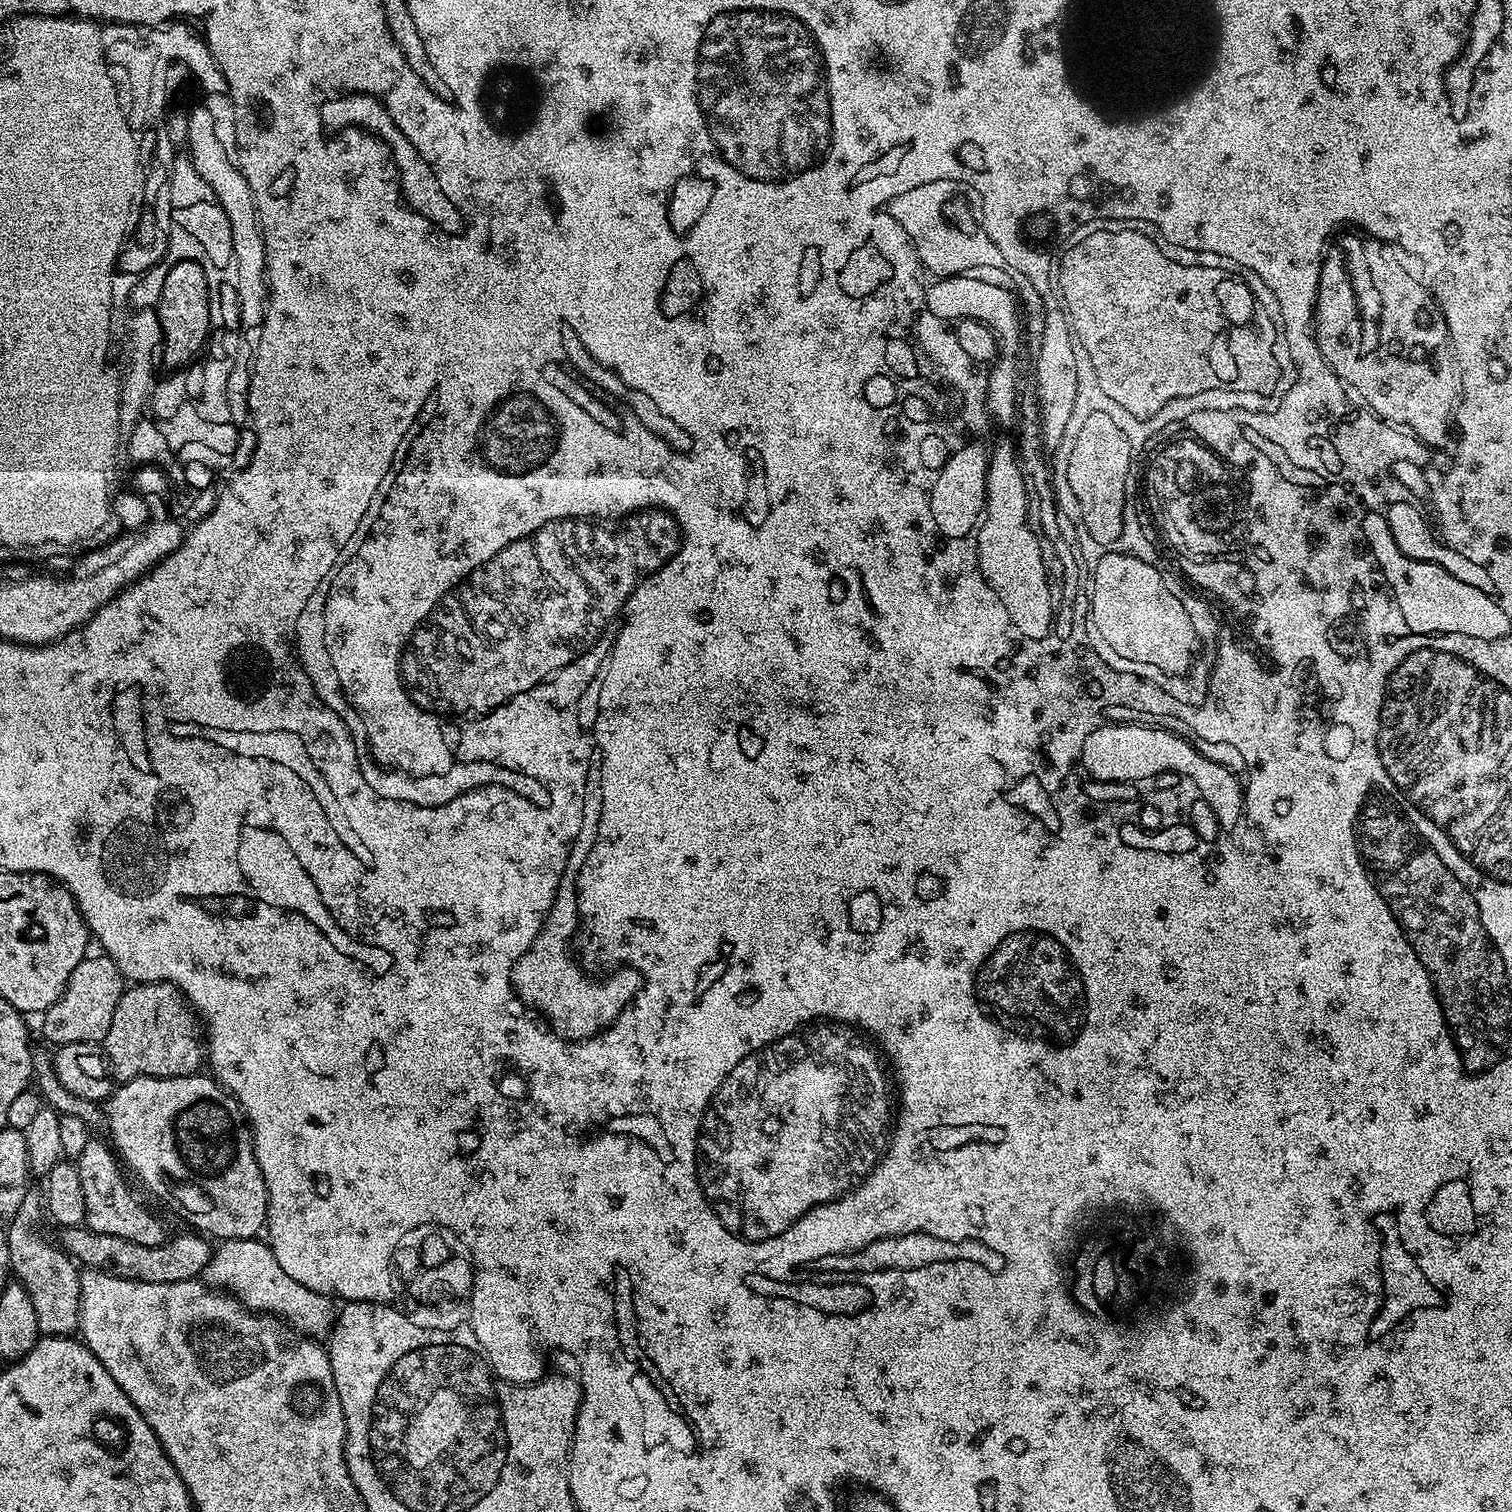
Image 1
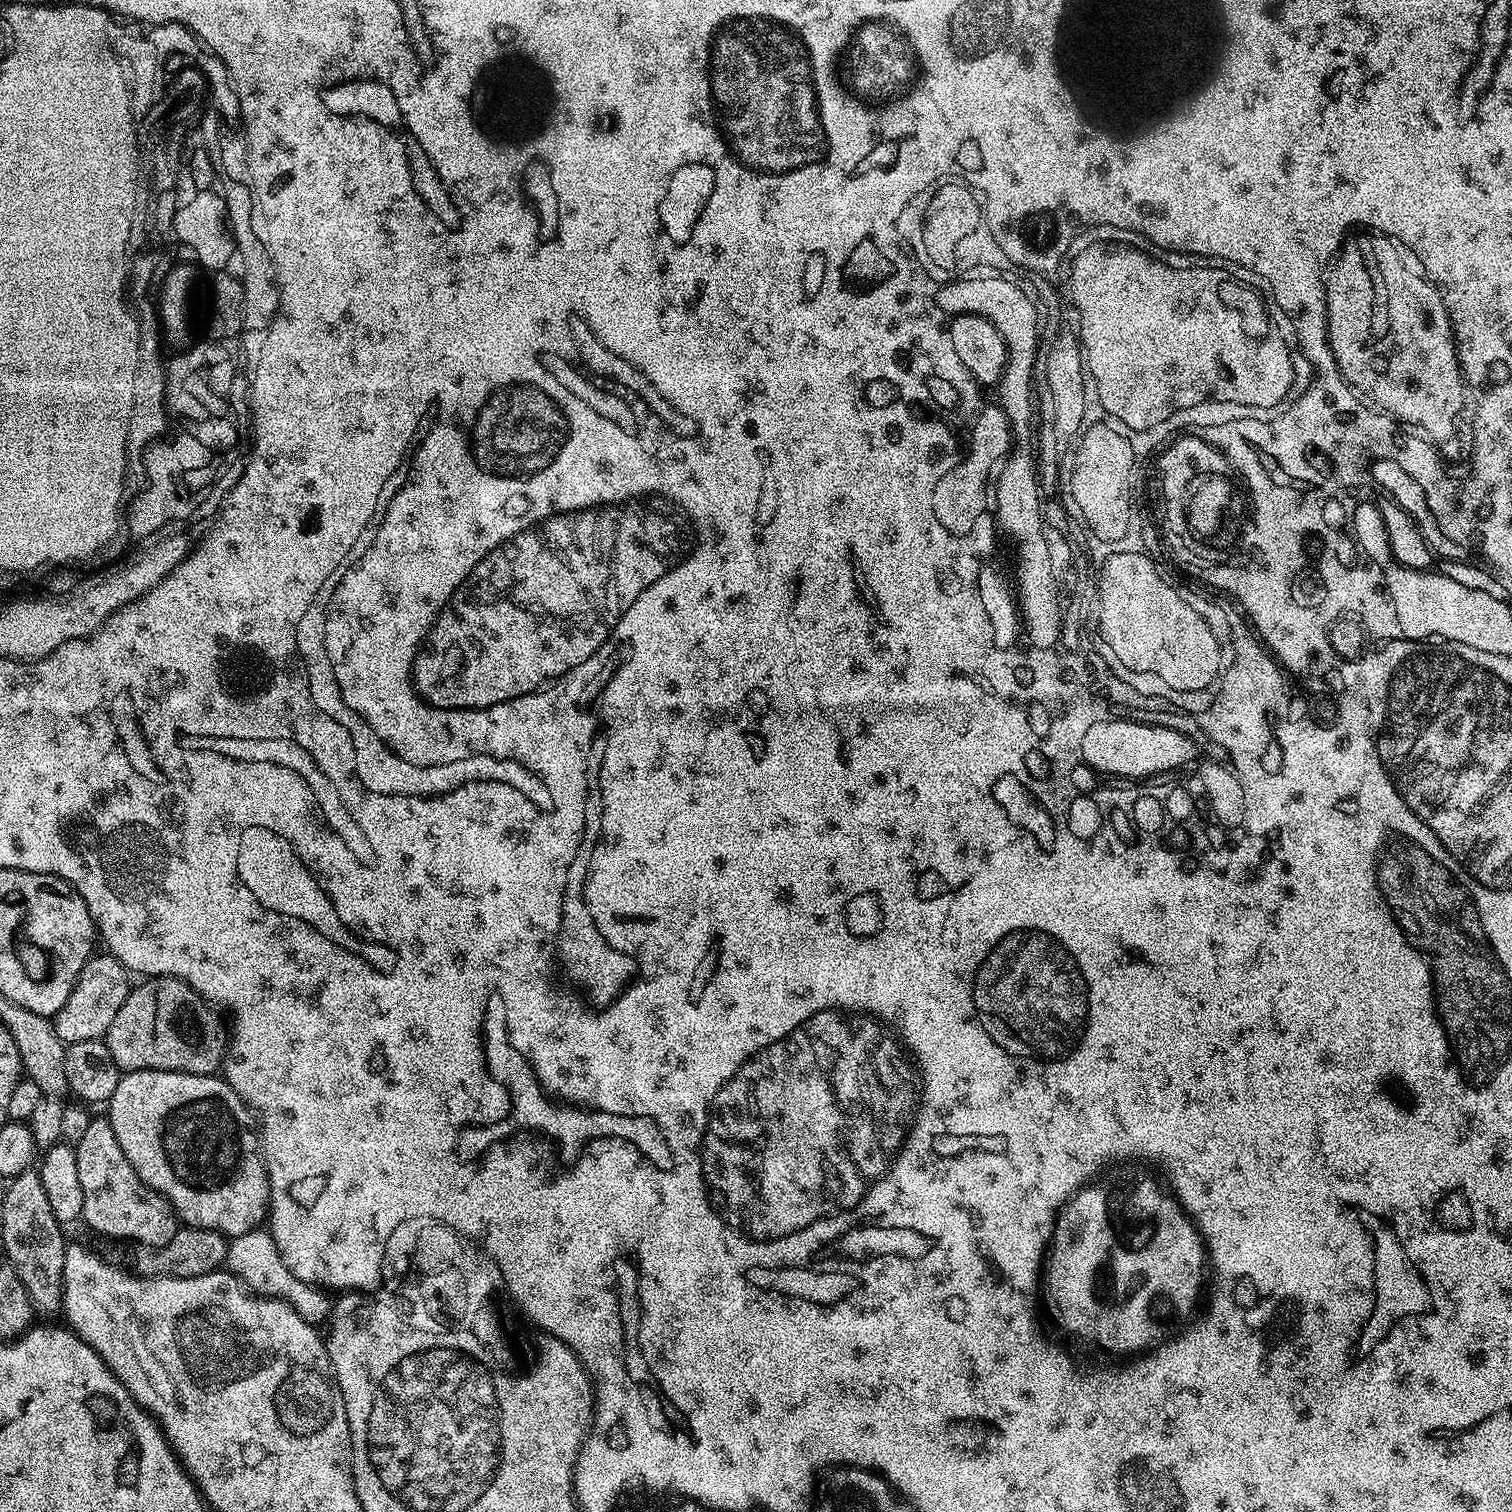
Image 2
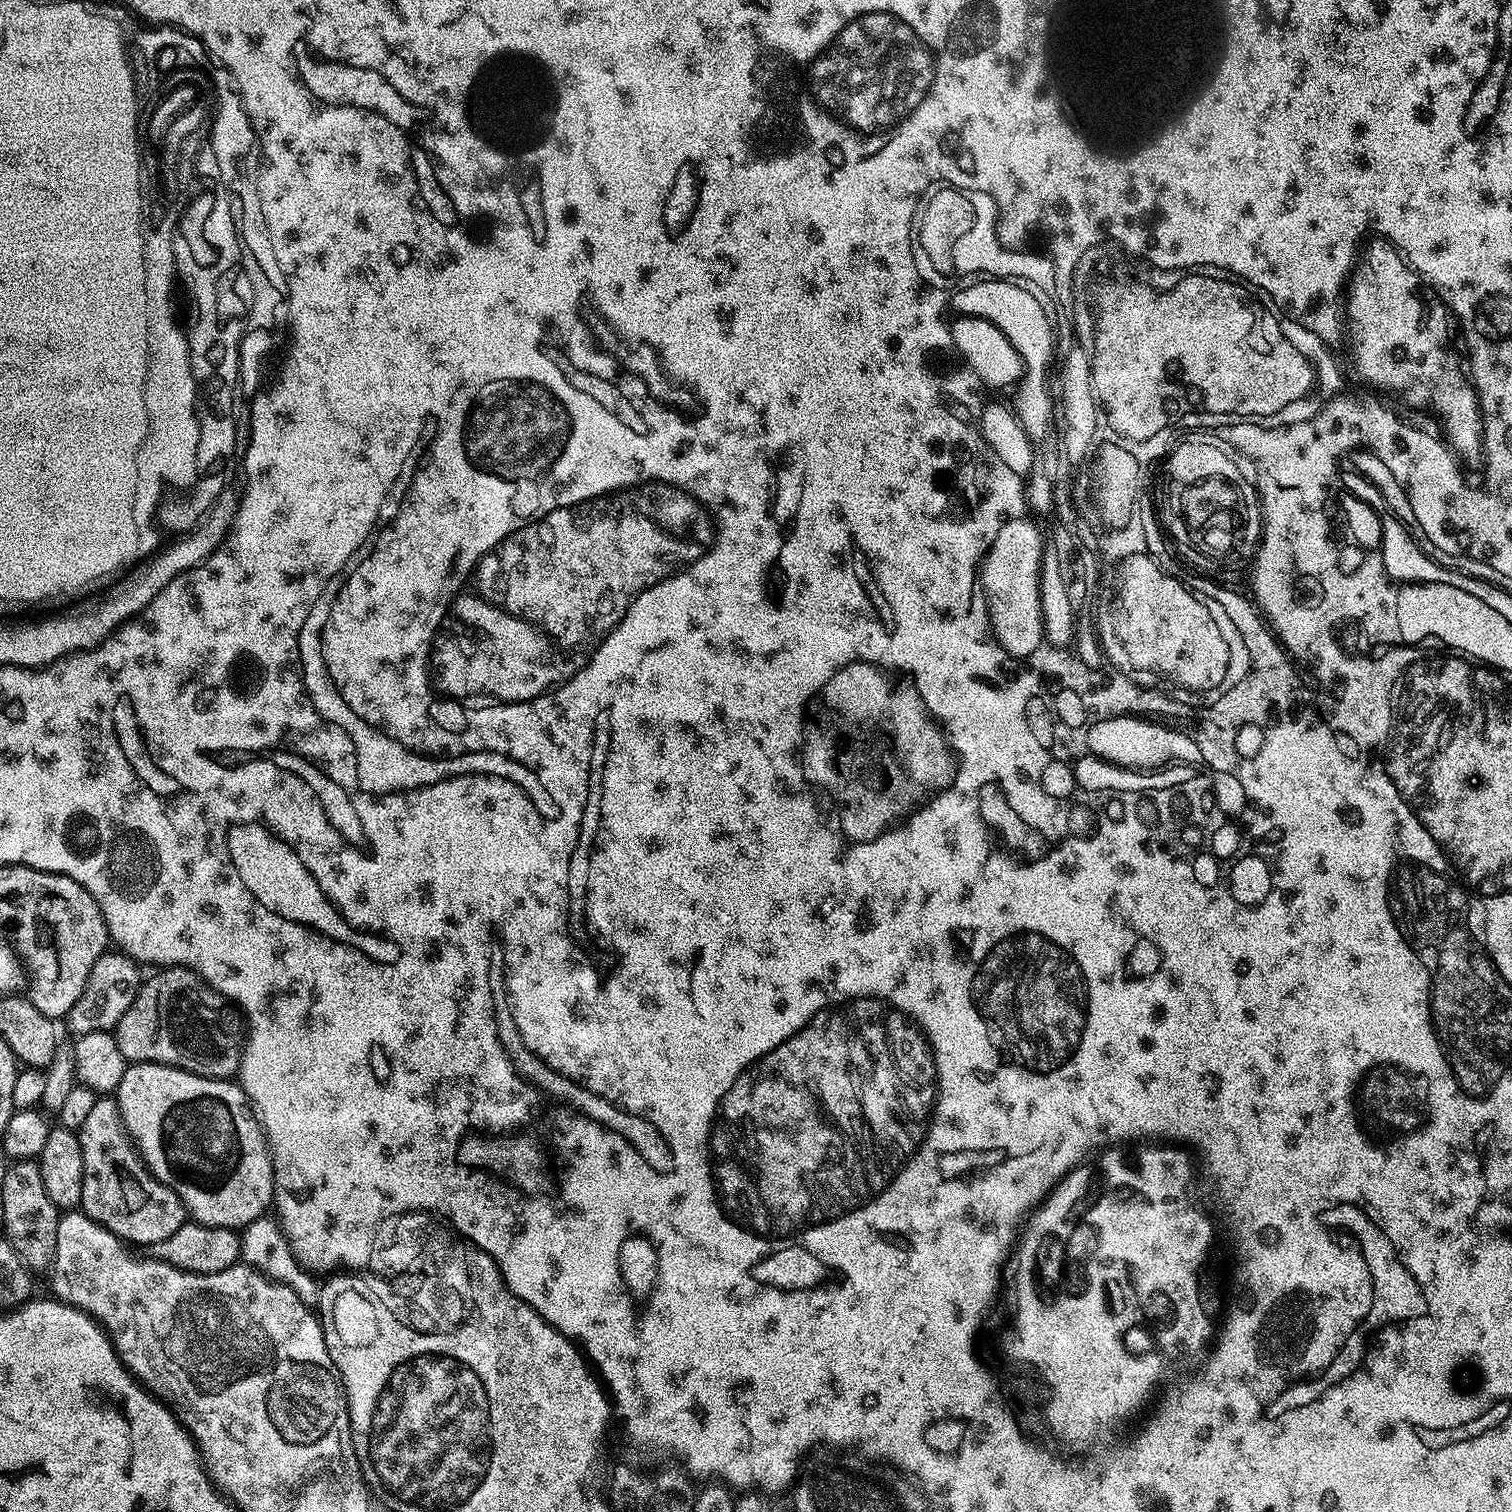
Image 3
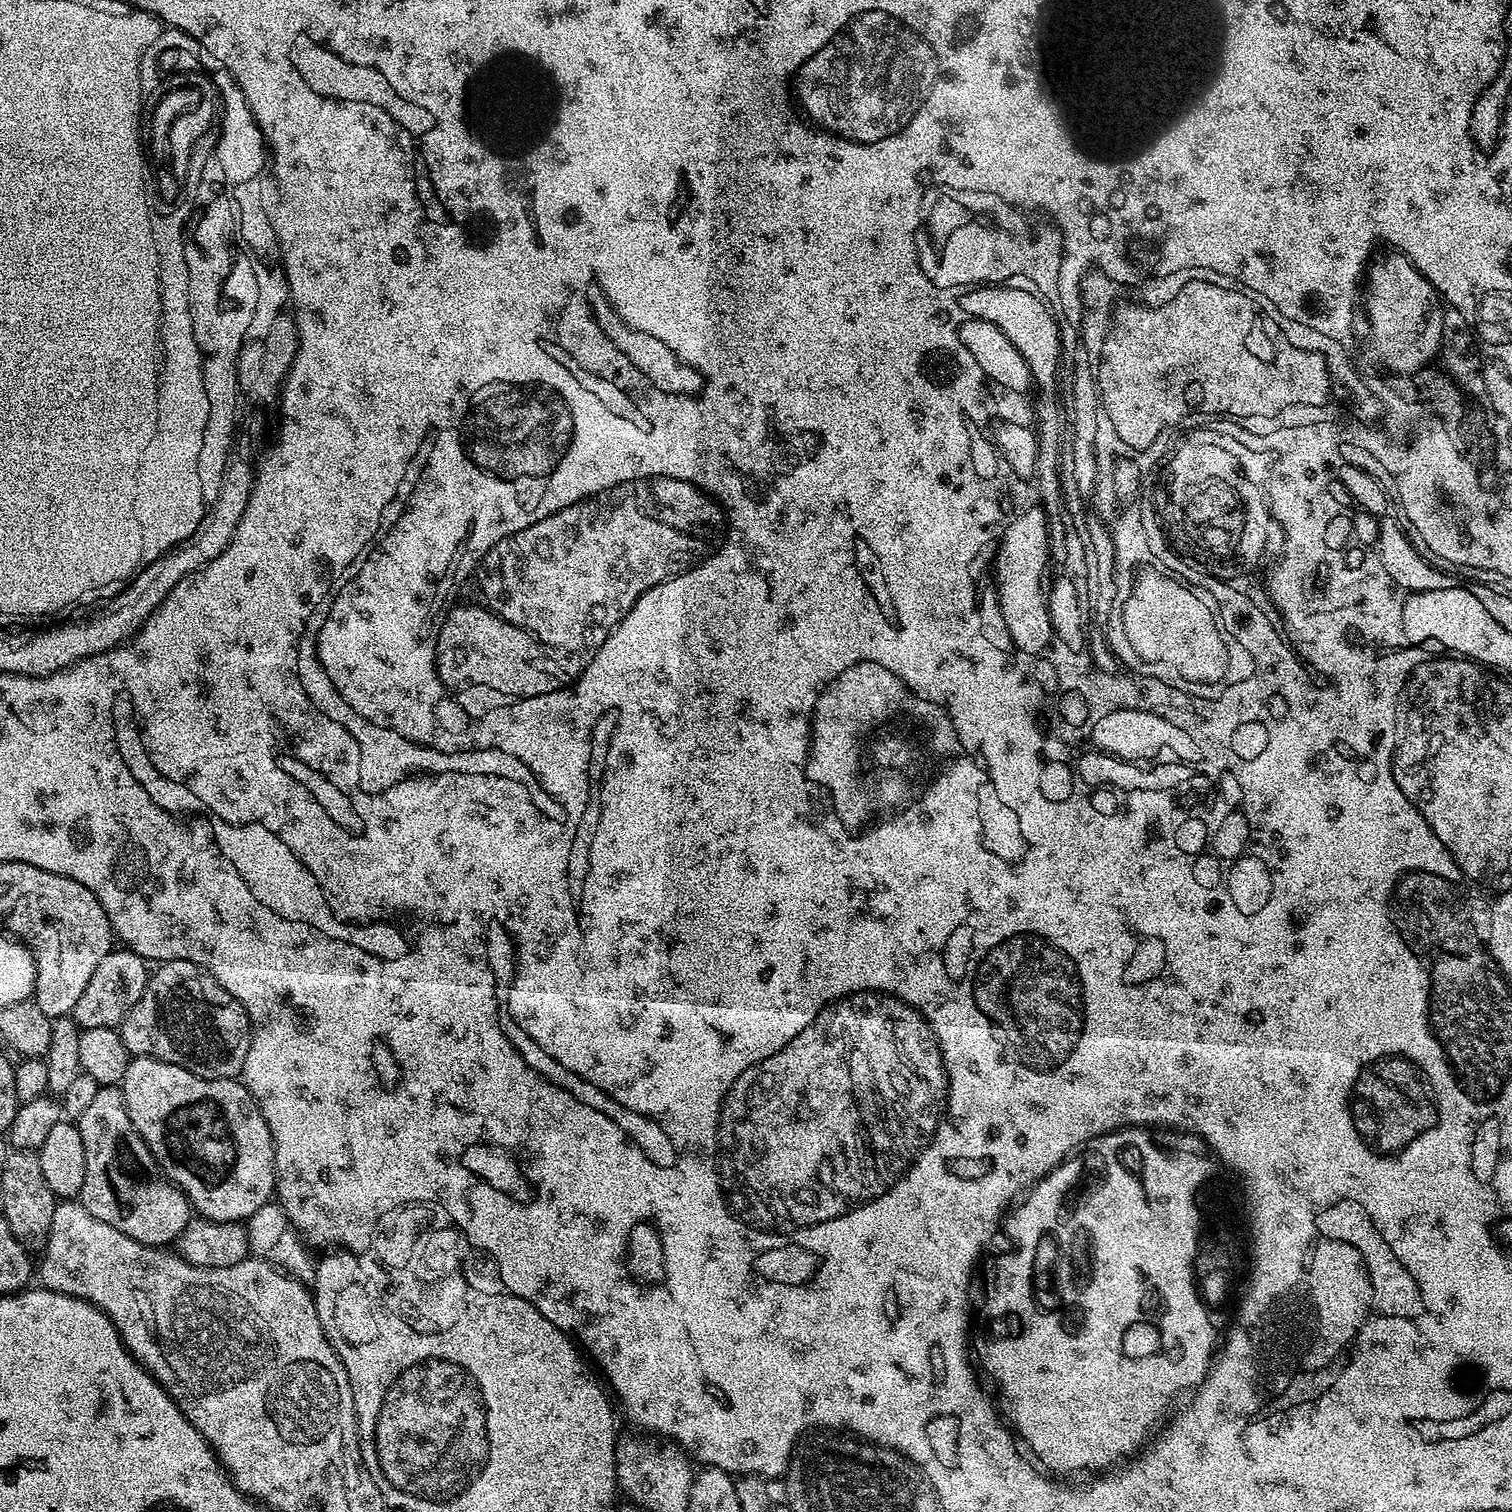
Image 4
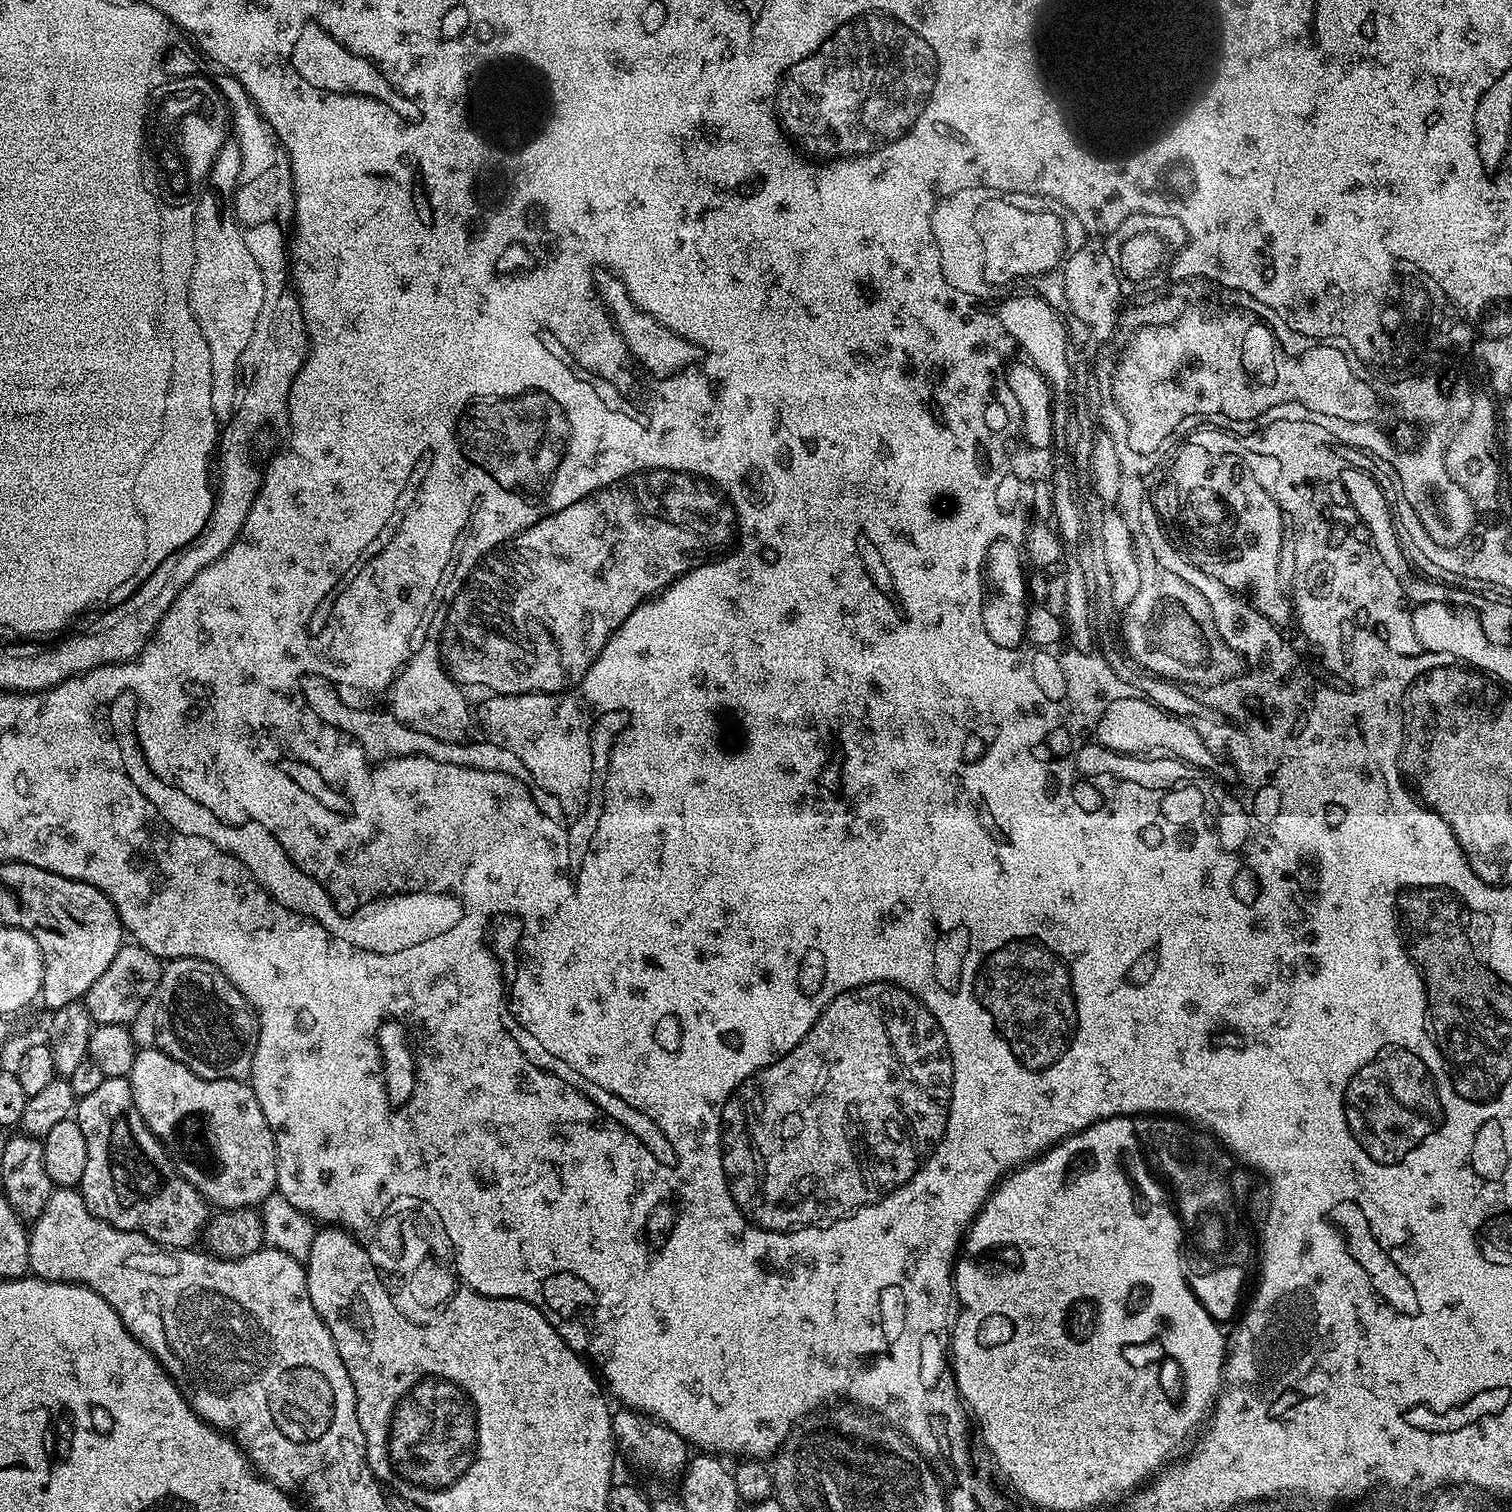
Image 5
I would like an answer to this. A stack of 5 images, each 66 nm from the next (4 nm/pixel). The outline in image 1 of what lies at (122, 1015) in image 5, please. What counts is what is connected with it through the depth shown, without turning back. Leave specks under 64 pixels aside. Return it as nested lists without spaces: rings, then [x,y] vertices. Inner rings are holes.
[[[107,954],[92,955],[85,955],[84,960],[74,966],[74,974],[70,974],[66,990],[58,1002],[51,1004],[47,1012],[43,1013],[44,1036],[53,1040],[53,1045],[96,1044],[103,1042],[110,1030],[118,998],[122,998],[126,987],[126,977]]]

